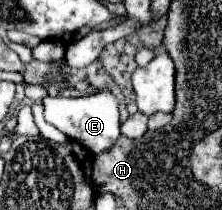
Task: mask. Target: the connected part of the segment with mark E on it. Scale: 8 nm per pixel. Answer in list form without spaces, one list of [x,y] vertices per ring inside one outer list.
[[[97,90],[97,94],[83,96],[83,98],[43,98],[45,106],[45,120],[61,130],[65,136],[79,142],[89,154],[107,152],[115,140],[121,136],[121,122],[119,122],[119,108],[117,98],[109,90]]]

